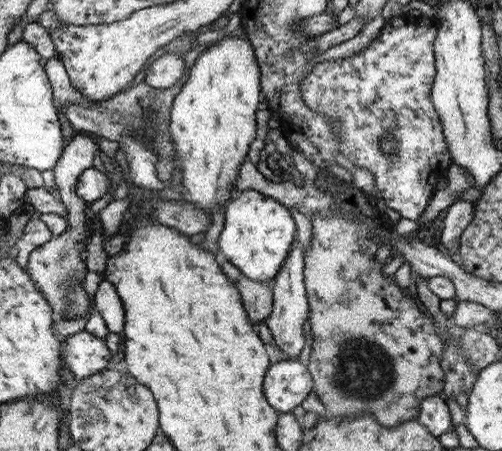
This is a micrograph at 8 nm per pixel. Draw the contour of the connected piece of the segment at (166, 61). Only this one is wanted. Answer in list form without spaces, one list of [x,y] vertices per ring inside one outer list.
[[[164,54],[158,57],[150,67],[145,77],[145,82],[152,88],[169,89],[176,85],[176,82],[182,78],[186,68],[184,55]]]

